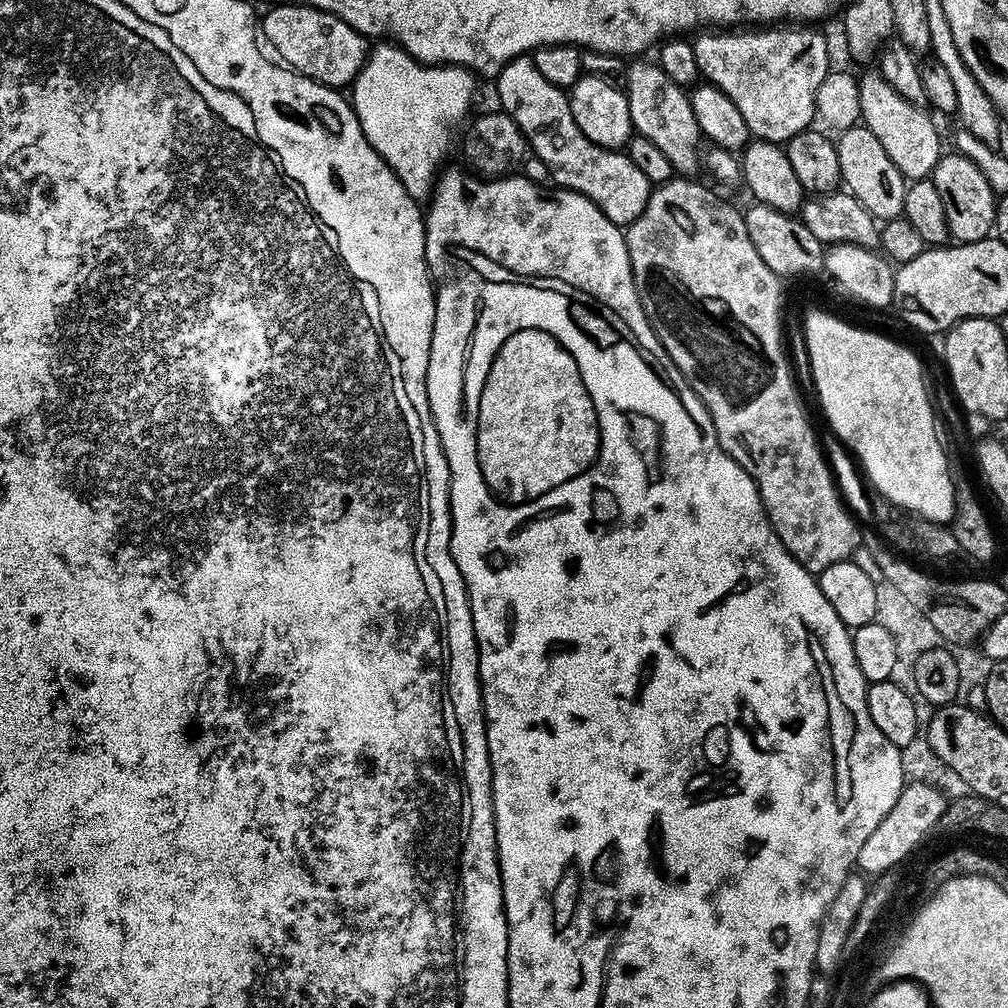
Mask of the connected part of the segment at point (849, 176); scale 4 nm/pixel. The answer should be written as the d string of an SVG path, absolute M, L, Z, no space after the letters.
M855 126L841 131L835 141L843 187L856 197L865 212L877 221L885 222L899 217L904 211L906 181L904 175L890 162L890 154L882 150L882 142L874 138L869 128Z

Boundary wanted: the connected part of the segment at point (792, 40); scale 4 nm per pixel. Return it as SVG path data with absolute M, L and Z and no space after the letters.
M768 26L756 30L760 32L716 30L713 36L694 40L692 49L701 77L738 106L755 139L784 146L798 133L813 127L817 119L816 95L830 65L828 44L823 34L812 28L815 27Z

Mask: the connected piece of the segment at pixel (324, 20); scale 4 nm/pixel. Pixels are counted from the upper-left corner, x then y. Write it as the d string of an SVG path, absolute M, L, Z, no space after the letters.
M280 4L264 16L264 36L283 63L299 75L309 76L333 90L355 81L366 59L365 37L341 16L304 4Z

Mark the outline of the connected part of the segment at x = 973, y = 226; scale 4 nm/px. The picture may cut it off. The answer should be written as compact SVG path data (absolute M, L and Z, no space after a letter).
M955 150L949 152L949 156L948 153L941 155L939 162L936 164L936 169L932 171L930 179L935 184L938 194L944 203L951 239L962 244L969 244L975 240L985 239L993 231L993 220L996 216L998 199L997 195L992 191L990 182L983 176L982 171L978 170L978 166L970 158L960 155Z

